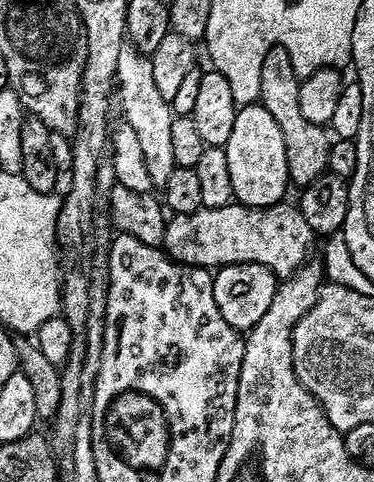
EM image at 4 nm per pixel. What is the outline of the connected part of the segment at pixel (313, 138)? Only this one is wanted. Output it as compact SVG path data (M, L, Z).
M272 46L266 56L262 56L262 76L260 77L259 105L274 116L278 129L282 131L282 144L286 144L286 164L288 165L288 181L293 187L308 186L318 176L326 173L328 168L328 148L330 134L318 124L310 124L306 116L302 116L302 108L298 105L298 92L301 79L294 72L294 64L290 60L290 52L281 46Z

